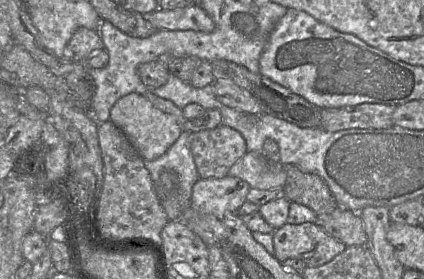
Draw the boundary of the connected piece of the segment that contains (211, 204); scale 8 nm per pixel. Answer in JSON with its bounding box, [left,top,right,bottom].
[190,177,250,218]

